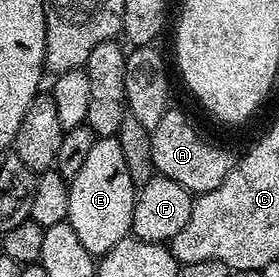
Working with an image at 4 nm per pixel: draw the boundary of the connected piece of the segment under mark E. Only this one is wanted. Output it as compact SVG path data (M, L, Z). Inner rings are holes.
M103 136L94 139L91 151L87 153L87 158L75 174L75 178L69 181L69 218L67 223L71 230L75 230L75 235L79 237L79 242L87 246L87 250L92 252L94 257L100 258L106 252L111 251L120 240L126 239L130 235L133 226L133 207L137 197L137 188L133 186L130 171L127 170L126 159L123 158L122 147L116 136Z

